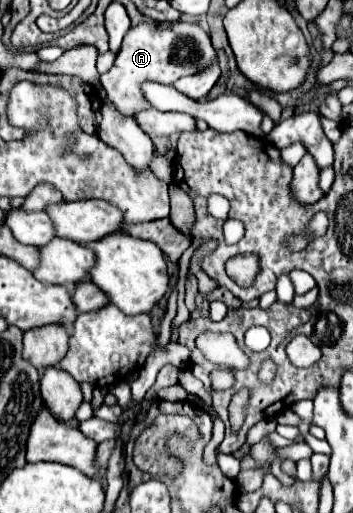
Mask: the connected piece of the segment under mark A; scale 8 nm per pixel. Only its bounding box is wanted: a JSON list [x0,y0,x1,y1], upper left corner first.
[101,20,215,114]

